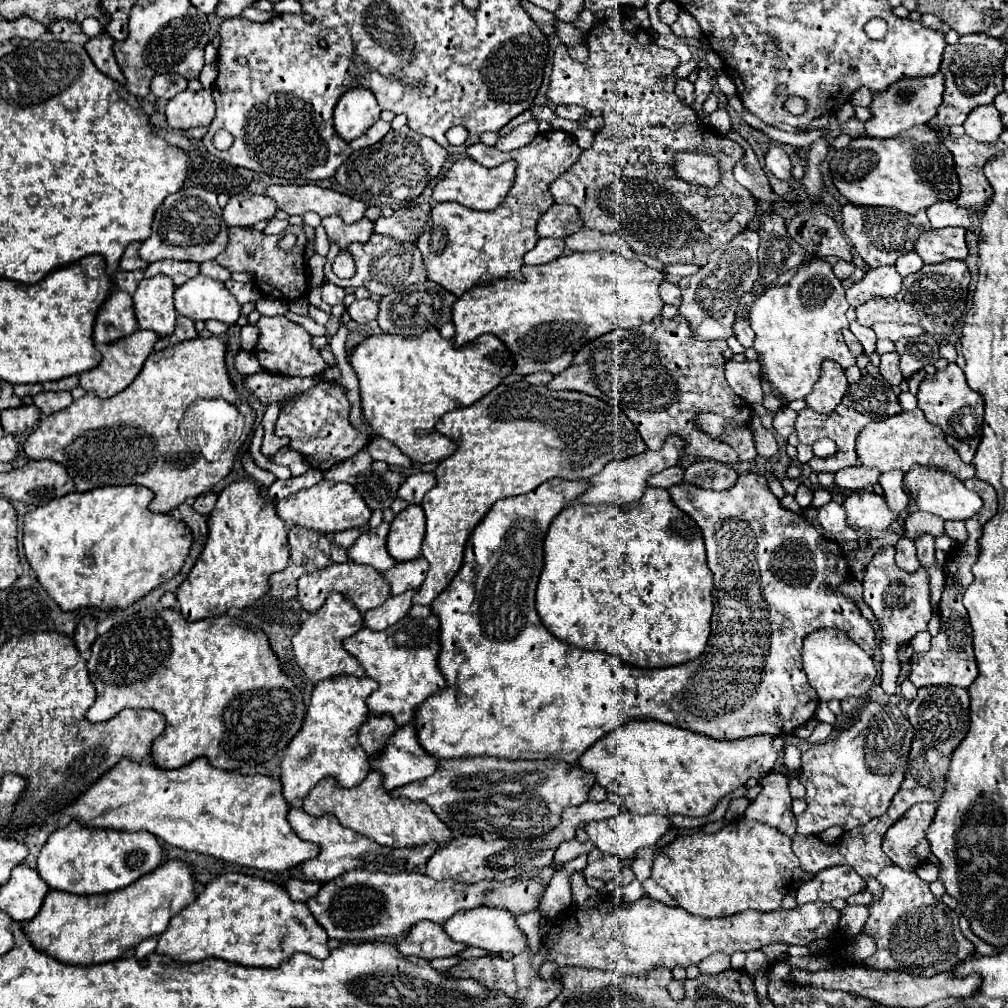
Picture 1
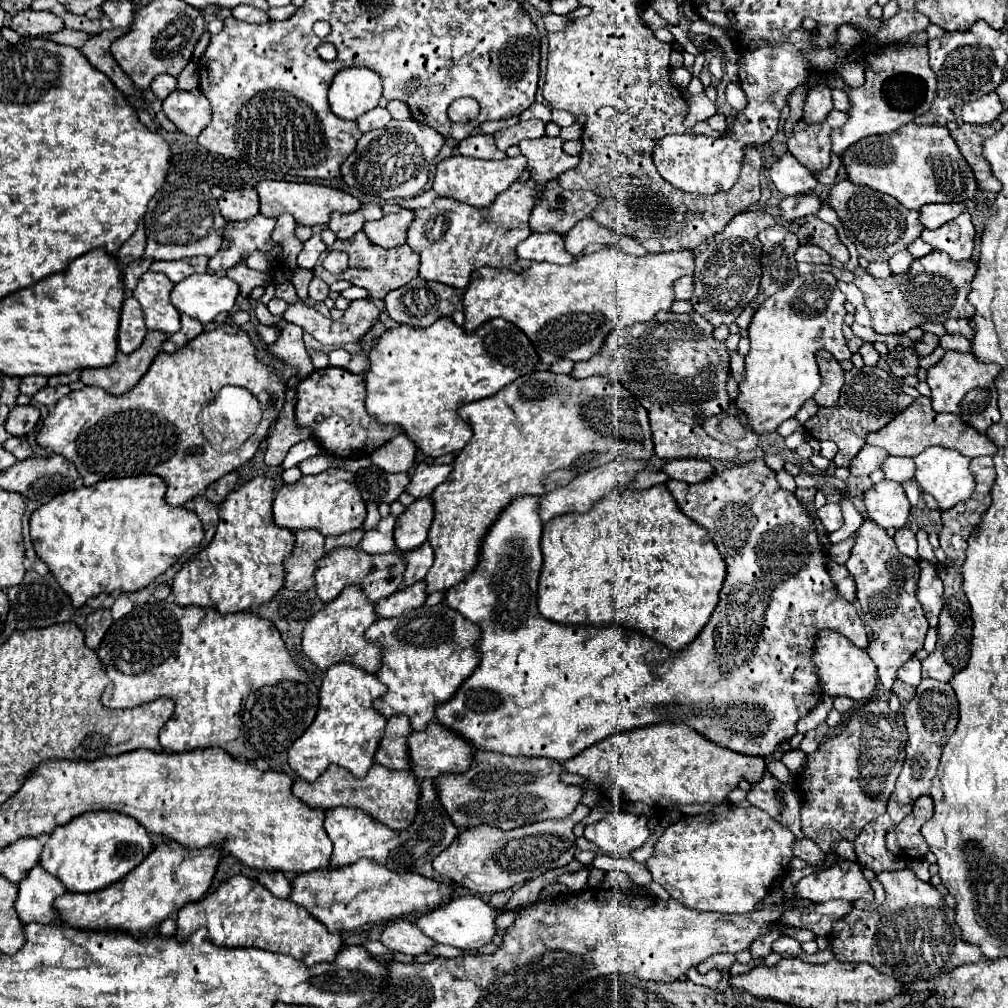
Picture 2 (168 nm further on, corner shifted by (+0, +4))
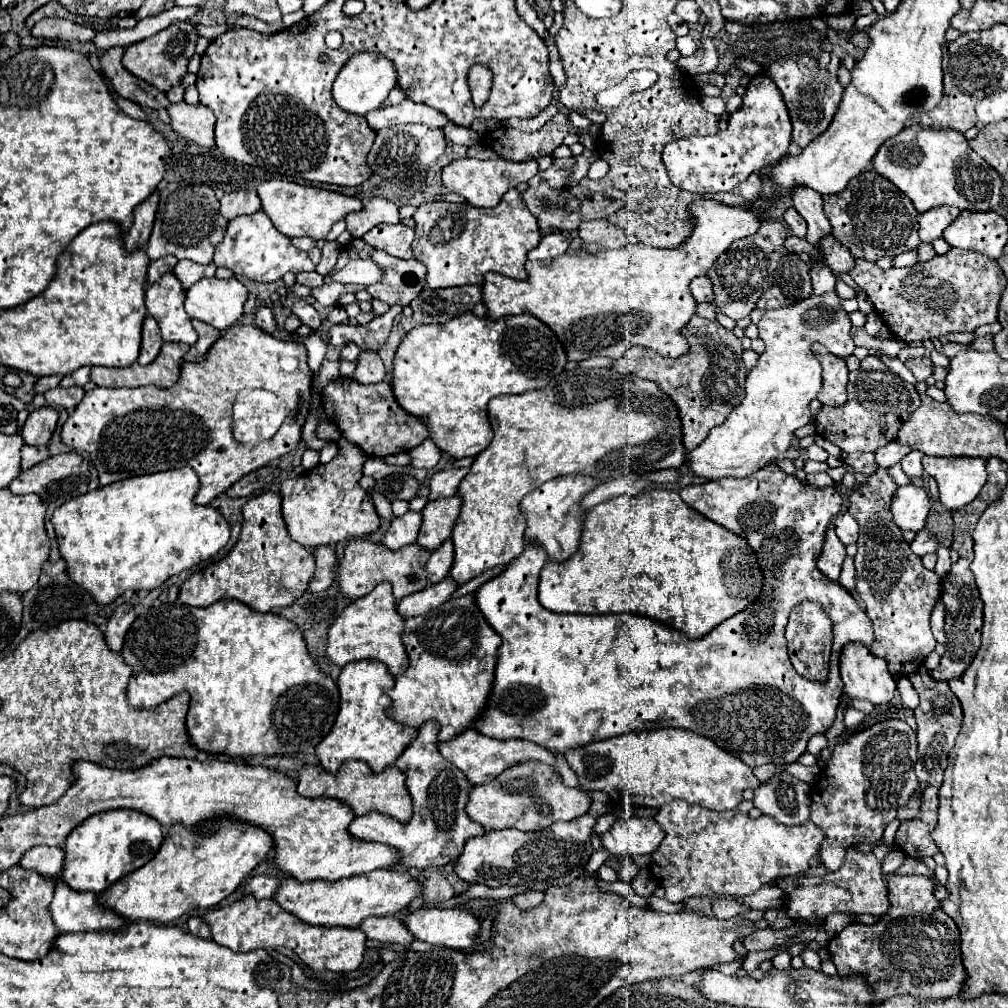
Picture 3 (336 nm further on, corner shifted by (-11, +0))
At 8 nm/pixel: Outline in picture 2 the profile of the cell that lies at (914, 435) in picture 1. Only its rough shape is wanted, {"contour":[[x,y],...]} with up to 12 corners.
{"contour":[[916,398],[880,432],[866,436],[890,456],[930,446],[994,456],[986,434]]}

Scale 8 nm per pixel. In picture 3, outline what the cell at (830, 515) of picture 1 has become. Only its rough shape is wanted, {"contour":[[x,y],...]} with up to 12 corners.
{"contour":[[843,512],[833,520],[839,540],[857,542],[857,522]]}

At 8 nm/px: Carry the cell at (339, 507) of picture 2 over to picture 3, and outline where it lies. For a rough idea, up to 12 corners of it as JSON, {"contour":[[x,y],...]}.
{"contour":[[339,454],[281,482],[283,518],[309,550],[381,524],[357,486],[367,454]]}

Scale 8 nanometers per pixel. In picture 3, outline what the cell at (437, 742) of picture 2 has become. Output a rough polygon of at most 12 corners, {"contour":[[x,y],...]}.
{"contour":[[475,728],[439,752],[471,784],[491,782],[533,760],[553,766],[553,754],[527,740],[495,740]]}

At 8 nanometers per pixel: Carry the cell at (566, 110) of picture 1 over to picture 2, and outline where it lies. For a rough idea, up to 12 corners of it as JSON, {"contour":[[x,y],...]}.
{"contour":[[552,110],[552,122],[572,126],[576,114],[568,110]]}

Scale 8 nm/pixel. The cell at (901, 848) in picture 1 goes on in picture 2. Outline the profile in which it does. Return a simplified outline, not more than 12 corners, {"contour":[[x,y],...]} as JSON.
{"contour":[[932,798],[912,812],[886,834],[886,846],[904,860],[924,858],[920,826],[932,816]]}

